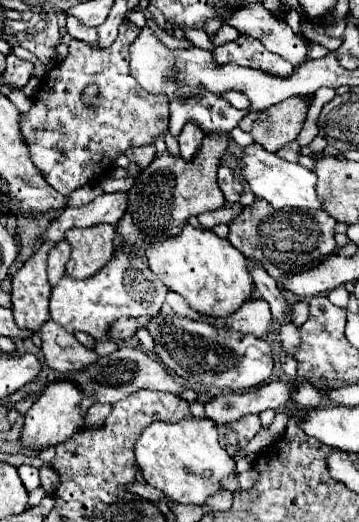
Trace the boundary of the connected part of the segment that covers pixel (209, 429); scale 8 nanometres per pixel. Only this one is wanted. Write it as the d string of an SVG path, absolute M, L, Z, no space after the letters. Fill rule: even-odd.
M195 416L187 418L183 422L173 422L173 424L169 424L169 422L149 424L141 432L141 438L135 444L135 460L137 460L137 466L141 468L143 478L145 478L147 484L151 484L153 488L161 490L167 498L171 498L175 502L181 502L181 504L203 504L209 496L219 492L219 480L223 476L233 474L233 468L235 468L235 462L231 460L231 456L217 442L215 422L211 422L209 418L195 418ZM205 470L211 470L213 476L203 478L201 474Z

